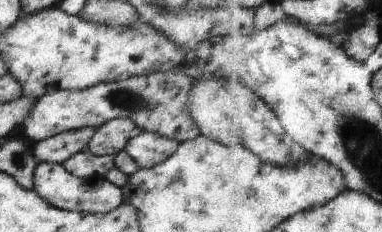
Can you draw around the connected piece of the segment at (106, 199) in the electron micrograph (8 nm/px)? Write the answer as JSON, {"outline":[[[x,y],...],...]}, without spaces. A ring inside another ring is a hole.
{"outline":[[[39,163],[33,172],[34,191],[47,204],[66,211],[84,212],[85,214],[107,214],[123,203],[121,187],[109,182],[106,178],[85,180],[69,174],[61,164]]]}

